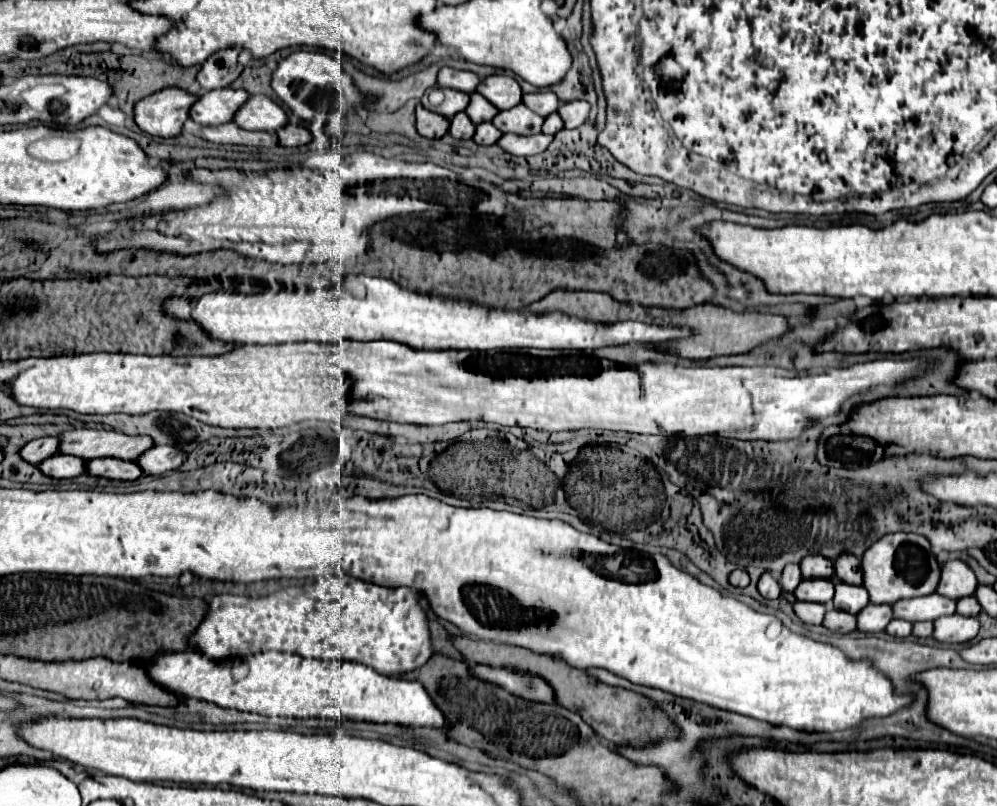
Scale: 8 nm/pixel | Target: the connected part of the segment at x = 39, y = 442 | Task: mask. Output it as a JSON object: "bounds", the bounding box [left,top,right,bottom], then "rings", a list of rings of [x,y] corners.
{"bounds":[19,436,59,464],"rings":[[[47,436],[47,438],[35,438],[35,440],[27,442],[27,444],[19,450],[19,454],[21,454],[21,458],[23,458],[25,462],[29,462],[29,464],[39,464],[39,462],[43,462],[45,458],[57,454],[57,448],[59,448],[59,440]]]}

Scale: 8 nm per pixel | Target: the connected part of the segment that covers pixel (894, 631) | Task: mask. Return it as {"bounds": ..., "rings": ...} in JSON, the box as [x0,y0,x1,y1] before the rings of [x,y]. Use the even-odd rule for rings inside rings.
{"bounds":[885,620,913,638],"rings":[[[891,620],[891,622],[887,624],[885,632],[887,632],[889,636],[895,636],[895,638],[905,638],[905,636],[911,634],[911,628],[913,628],[913,624],[907,622],[907,620]]]}

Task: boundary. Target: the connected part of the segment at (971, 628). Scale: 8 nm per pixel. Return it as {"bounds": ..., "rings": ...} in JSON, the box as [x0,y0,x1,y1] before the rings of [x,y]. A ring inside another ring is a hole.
{"bounds":[933,616,979,644],"rings":[[[941,616],[933,622],[933,638],[937,642],[947,642],[947,644],[961,644],[967,640],[973,640],[979,632],[979,622],[977,618],[969,616]]]}

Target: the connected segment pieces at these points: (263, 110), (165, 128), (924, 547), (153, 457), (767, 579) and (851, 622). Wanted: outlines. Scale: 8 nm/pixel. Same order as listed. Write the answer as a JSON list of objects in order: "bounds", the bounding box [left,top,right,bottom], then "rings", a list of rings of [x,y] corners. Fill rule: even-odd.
[{"bounds":[235,96,287,132],"rings":[[[249,96],[249,100],[237,110],[235,124],[243,130],[275,132],[287,124],[287,116],[269,96]]]},{"bounds":[135,88,195,136],"rings":[[[181,88],[155,92],[143,98],[143,102],[135,104],[135,124],[151,136],[177,136],[183,128],[183,122],[189,118],[189,108],[195,100],[195,96]]]},{"bounds":[861,534,939,604],"rings":[[[885,534],[879,542],[871,544],[861,560],[863,566],[863,586],[869,592],[873,604],[893,604],[903,598],[933,594],[939,584],[939,564],[931,552],[929,540],[921,534]]]},{"bounds":[135,446,185,476],"rings":[[[153,446],[151,450],[145,450],[135,464],[143,470],[145,476],[159,476],[171,470],[177,470],[183,460],[185,460],[185,452],[177,450],[175,446]]]},{"bounds":[757,572,781,600],"rings":[[[765,572],[765,574],[759,578],[757,590],[759,590],[759,594],[761,594],[763,598],[769,598],[769,600],[775,600],[775,598],[781,596],[781,588],[779,588],[777,580],[775,580],[769,572]]]},{"bounds":[823,610,855,634],"rings":[[[829,610],[827,616],[823,618],[823,626],[829,628],[831,632],[839,632],[839,634],[849,634],[855,630],[855,616],[841,612],[841,610]]]}]

